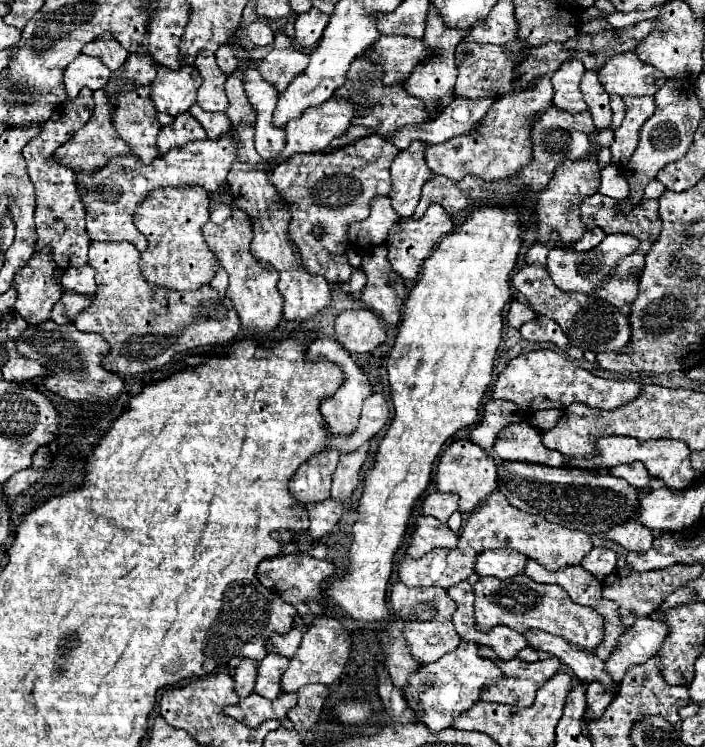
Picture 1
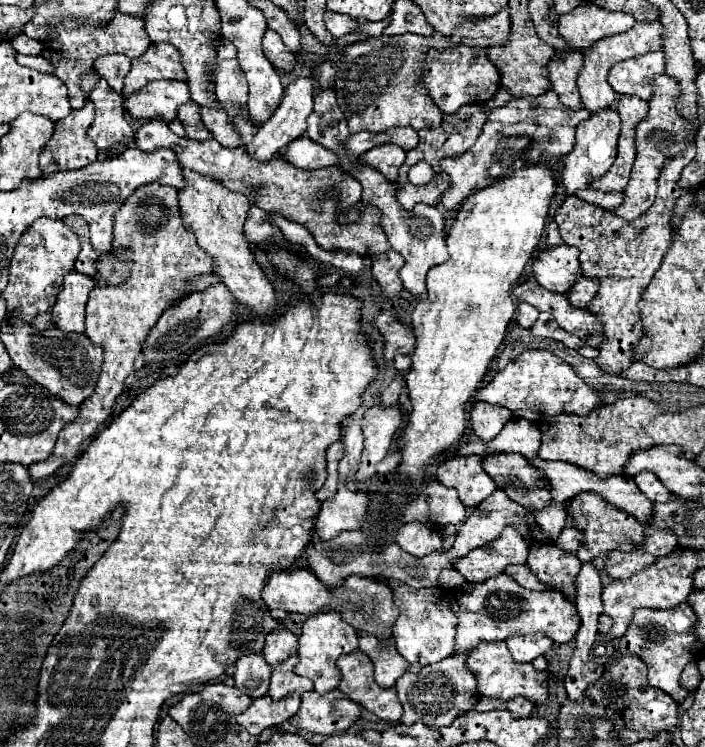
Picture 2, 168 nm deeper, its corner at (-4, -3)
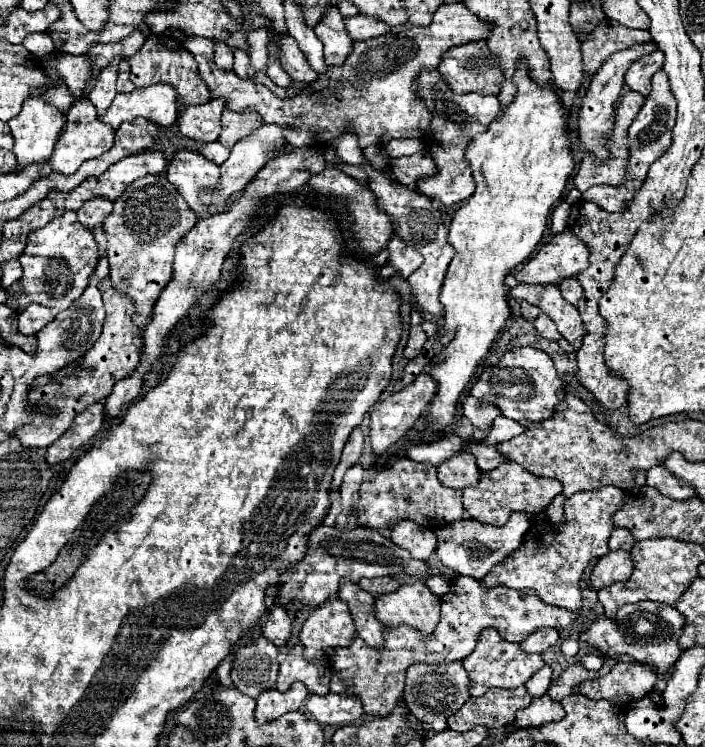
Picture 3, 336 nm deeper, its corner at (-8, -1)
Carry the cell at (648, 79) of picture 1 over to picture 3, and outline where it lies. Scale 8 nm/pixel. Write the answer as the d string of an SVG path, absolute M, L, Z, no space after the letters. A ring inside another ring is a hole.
M655 51L647 57L641 57L639 61L635 61L627 73L625 73L625 85L631 89L631 91L637 91L637 93L643 93L645 97L649 95L651 91L651 77L663 67L663 53L661 51Z

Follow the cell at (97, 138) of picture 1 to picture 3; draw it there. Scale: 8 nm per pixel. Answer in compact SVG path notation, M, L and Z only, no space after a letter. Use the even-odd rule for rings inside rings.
M117 55L117 61L111 61L109 67L105 67L105 69L101 69L101 73L97 73L97 81L87 95L87 99L95 105L95 109L99 113L105 113L107 107L111 105L113 97L117 95L115 81L117 81L117 73L119 73L119 61L123 61L123 55Z

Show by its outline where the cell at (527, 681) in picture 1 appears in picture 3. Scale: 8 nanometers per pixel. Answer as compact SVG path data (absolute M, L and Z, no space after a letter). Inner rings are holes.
M483 629L481 637L477 639L477 647L475 651L465 657L463 667L469 673L469 683L471 683L471 695L473 697L481 697L487 689L491 687L505 687L505 689L513 689L519 685L525 685L525 681L537 673L543 667L543 657L541 655L529 655L525 653L519 643L511 643L501 639L501 635L497 633L497 629Z

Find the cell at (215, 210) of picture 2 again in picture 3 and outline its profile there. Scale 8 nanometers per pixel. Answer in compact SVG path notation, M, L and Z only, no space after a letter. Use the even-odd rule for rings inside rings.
M179 147L167 165L167 179L177 187L199 219L221 213L231 203L229 199L223 207L205 207L199 201L199 191L203 187L215 187L219 183L219 167L205 159L197 149Z

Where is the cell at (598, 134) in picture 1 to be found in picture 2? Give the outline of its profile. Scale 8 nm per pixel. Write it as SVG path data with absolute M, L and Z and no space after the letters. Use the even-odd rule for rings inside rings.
M605 109L605 111L593 113L591 119L577 125L575 149L563 159L563 171L561 171L561 179L567 195L573 195L579 189L587 189L593 179L599 179L609 171L609 167L613 165L613 159L617 157L617 137L621 127L619 123L621 123L619 113L613 109Z

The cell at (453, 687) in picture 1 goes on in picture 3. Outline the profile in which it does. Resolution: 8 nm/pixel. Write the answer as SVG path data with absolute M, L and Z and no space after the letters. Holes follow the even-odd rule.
M461 661L439 663L439 665L411 665L407 669L405 681L405 705L411 715L415 715L421 723L425 723L433 731L447 729L447 717L457 713L461 705L469 699L469 675L463 669Z

